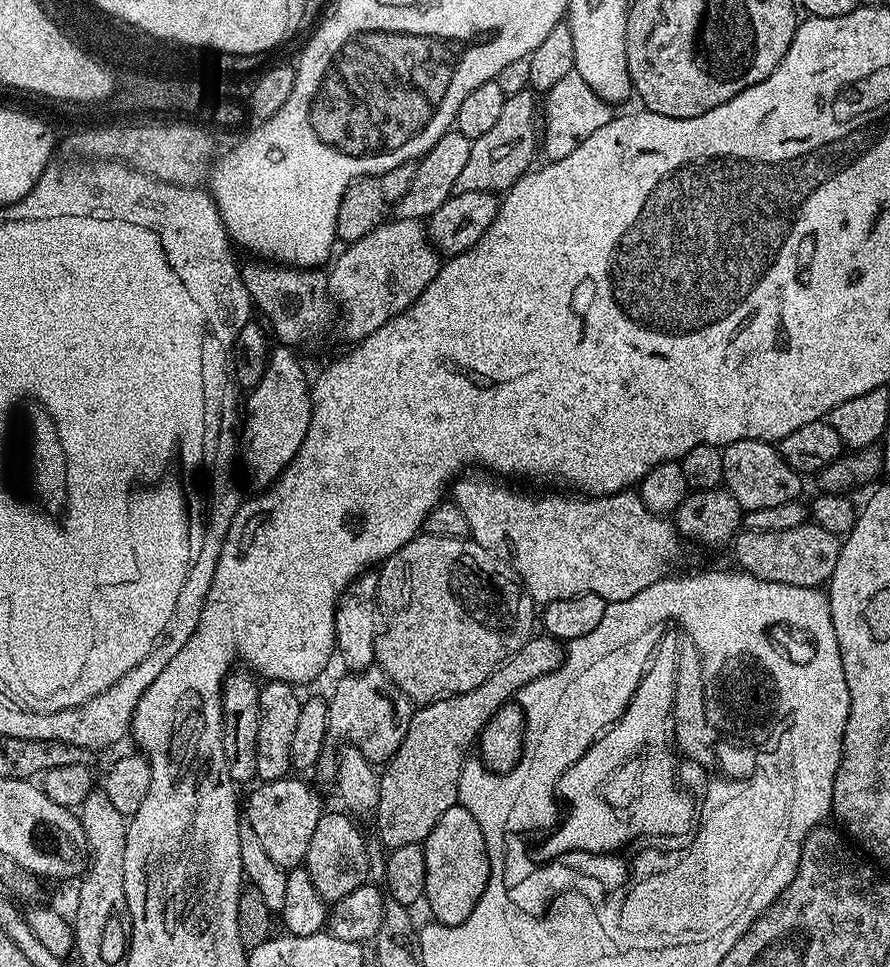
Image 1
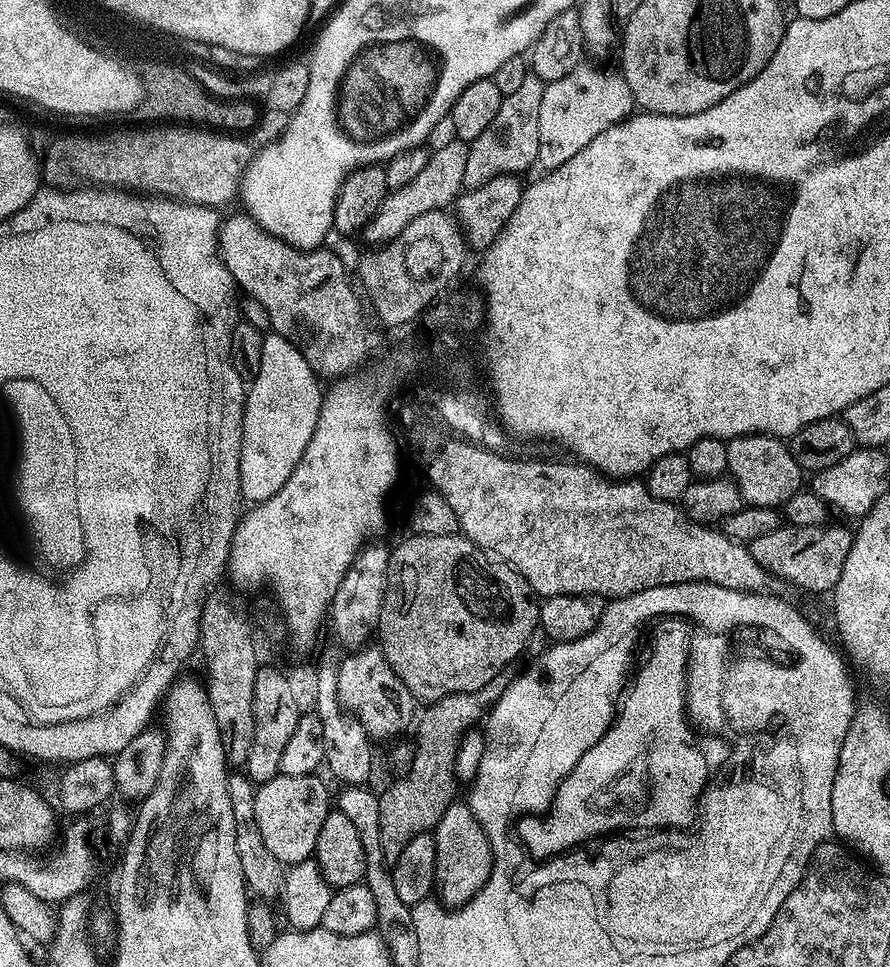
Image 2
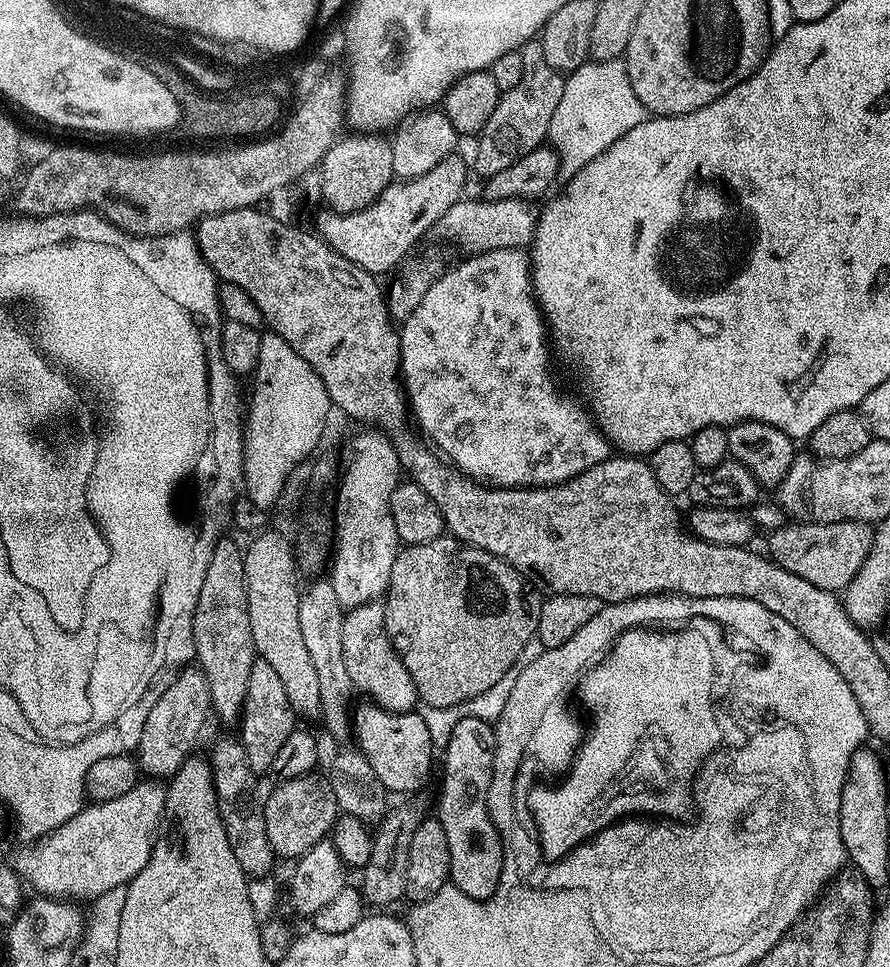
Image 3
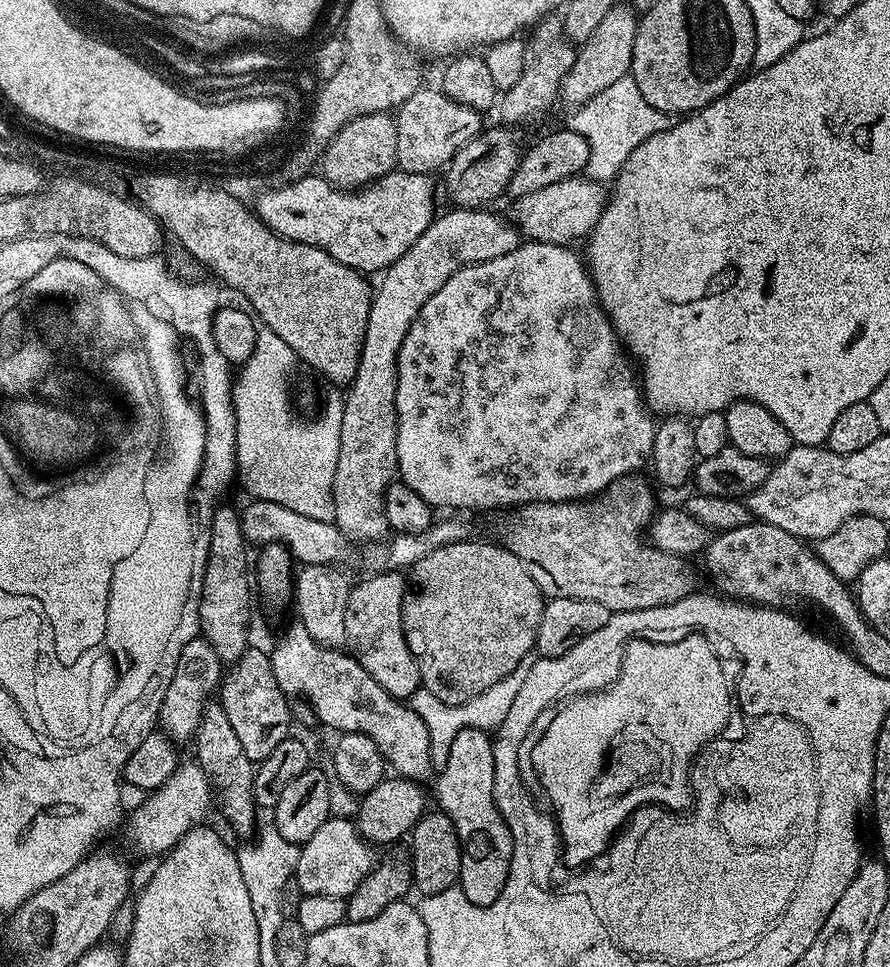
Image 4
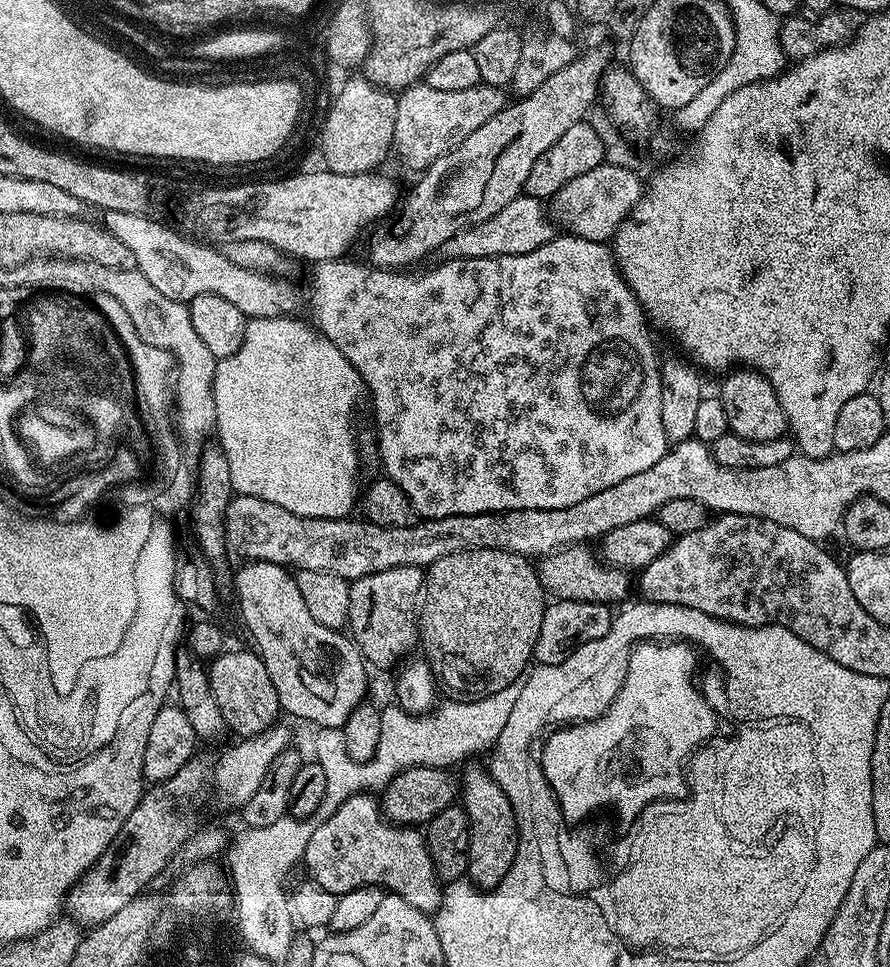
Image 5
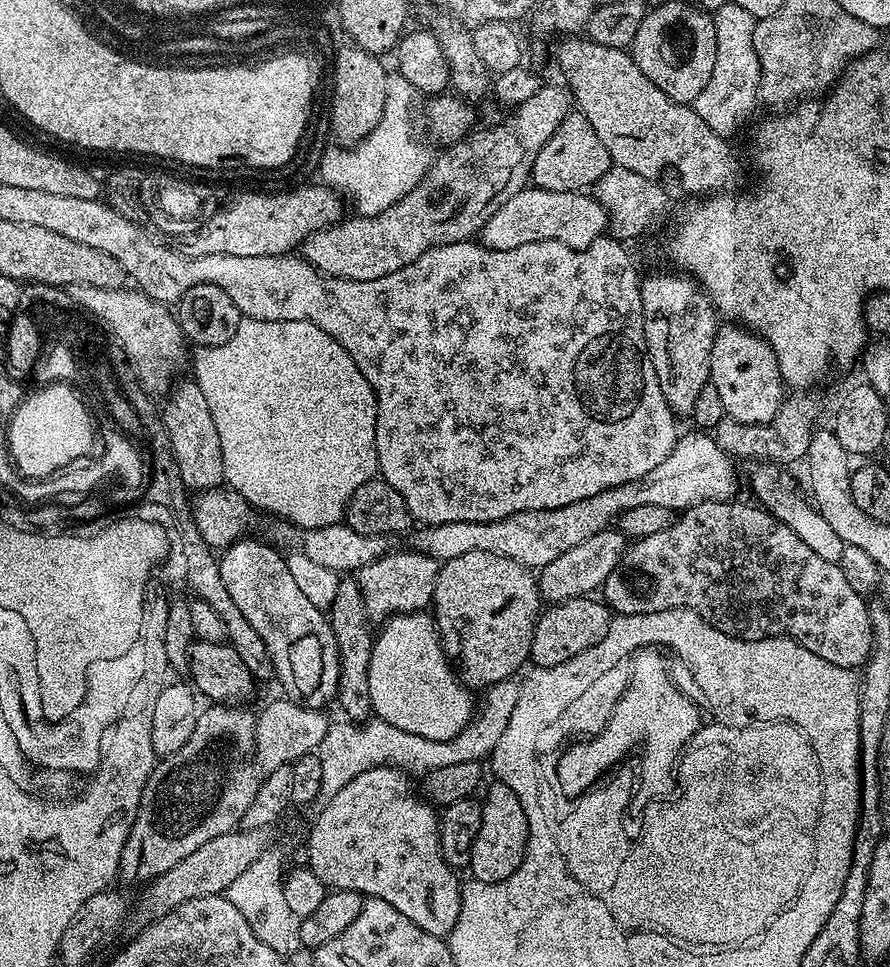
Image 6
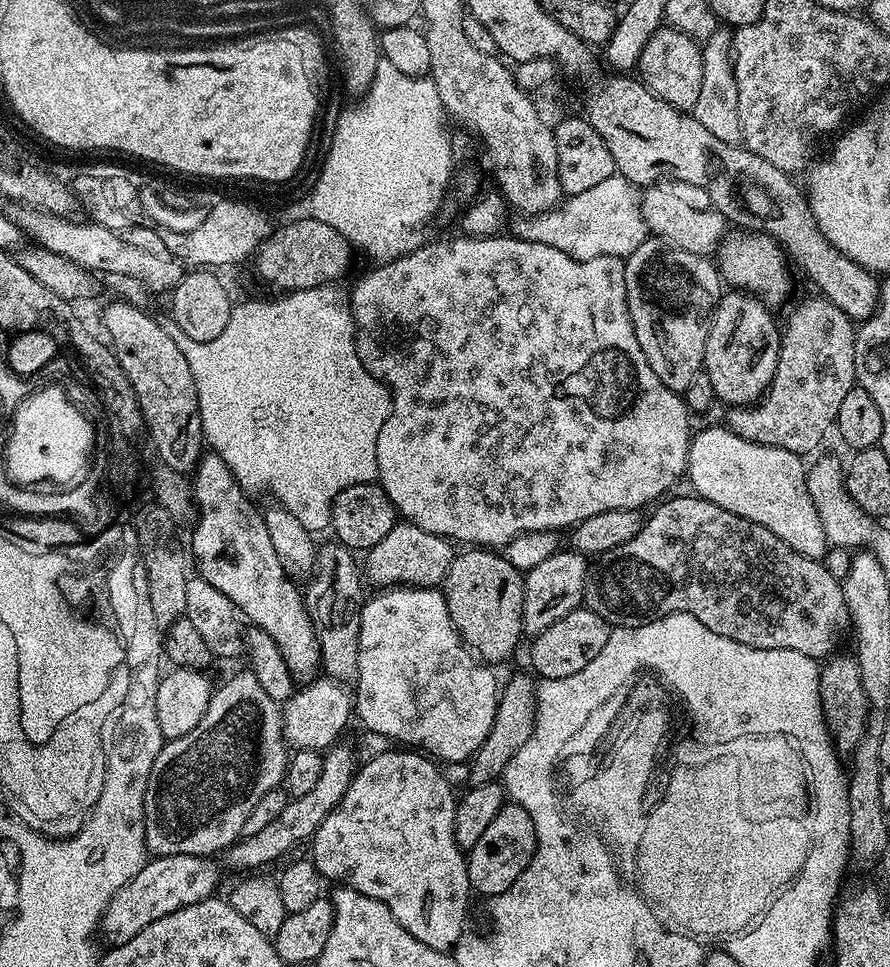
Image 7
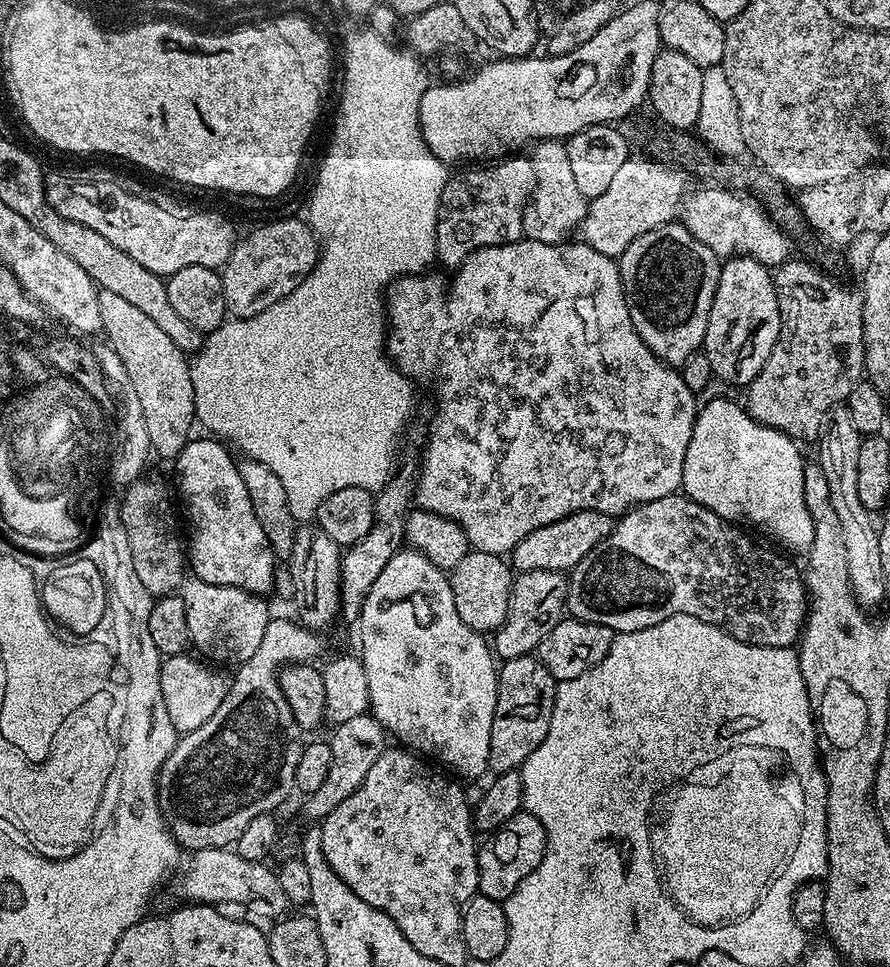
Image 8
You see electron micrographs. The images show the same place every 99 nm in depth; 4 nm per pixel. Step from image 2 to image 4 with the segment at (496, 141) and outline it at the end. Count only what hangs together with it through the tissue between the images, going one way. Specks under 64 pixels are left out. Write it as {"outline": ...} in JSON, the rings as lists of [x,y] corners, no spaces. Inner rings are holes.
{"outline":[[[549,14],[536,21],[526,36],[526,58],[522,65],[522,74],[515,86],[510,86],[499,97],[498,109],[504,115],[503,123],[508,126],[524,124],[527,120],[536,120],[552,103],[557,103],[560,84],[566,78],[570,66],[574,66],[576,48],[564,35],[564,22],[559,15]]]}

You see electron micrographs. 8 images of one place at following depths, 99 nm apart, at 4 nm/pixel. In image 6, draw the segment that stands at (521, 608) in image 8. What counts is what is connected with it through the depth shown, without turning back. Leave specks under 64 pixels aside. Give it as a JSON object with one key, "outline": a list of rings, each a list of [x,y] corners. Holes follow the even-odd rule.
{"outline":[[[615,527],[603,528],[594,538],[586,538],[586,542],[578,542],[578,546],[566,550],[566,554],[558,554],[554,562],[539,569],[538,583],[540,599],[549,605],[561,604],[575,596],[587,596],[603,589],[606,578],[620,564],[626,551],[626,537]]]}

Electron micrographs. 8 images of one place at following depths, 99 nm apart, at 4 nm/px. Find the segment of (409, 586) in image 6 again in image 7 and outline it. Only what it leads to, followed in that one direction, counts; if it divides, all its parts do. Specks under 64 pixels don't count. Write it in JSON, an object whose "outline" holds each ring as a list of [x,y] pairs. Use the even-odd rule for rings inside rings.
{"outline":[[[397,522],[378,542],[378,546],[367,549],[365,560],[362,560],[362,572],[369,585],[377,584],[383,590],[393,586],[411,586],[414,588],[434,588],[443,585],[446,574],[452,565],[454,555],[453,541],[444,536],[430,534],[418,526],[407,522]]]}

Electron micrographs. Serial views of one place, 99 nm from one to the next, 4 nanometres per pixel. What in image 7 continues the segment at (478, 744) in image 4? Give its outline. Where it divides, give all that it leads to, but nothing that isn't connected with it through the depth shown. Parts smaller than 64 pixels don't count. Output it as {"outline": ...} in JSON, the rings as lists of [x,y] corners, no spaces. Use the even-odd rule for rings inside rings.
{"outline":[[[506,802],[502,810],[498,810],[498,815],[494,817],[494,822],[486,826],[482,838],[474,842],[474,846],[467,849],[466,859],[468,862],[468,877],[470,886],[475,895],[483,898],[498,898],[518,882],[522,870],[530,866],[530,862],[536,853],[536,831],[534,822],[530,822],[530,814],[522,810],[522,806]]]}

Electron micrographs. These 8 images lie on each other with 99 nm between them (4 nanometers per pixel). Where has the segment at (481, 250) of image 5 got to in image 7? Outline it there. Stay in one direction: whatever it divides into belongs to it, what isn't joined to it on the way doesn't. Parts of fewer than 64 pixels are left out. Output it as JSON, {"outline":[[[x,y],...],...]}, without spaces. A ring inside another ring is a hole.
{"outline":[[[619,174],[606,178],[606,182],[598,182],[598,186],[590,190],[582,190],[582,194],[567,197],[548,212],[539,212],[537,216],[517,215],[515,219],[511,221],[512,228],[510,224],[511,235],[526,242],[554,246],[554,250],[562,250],[576,260],[599,256],[627,258],[650,235],[644,220],[641,189]]]}

